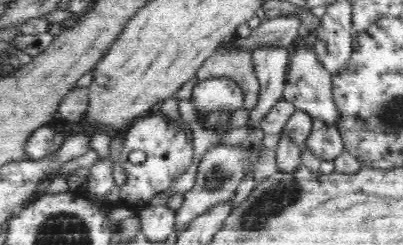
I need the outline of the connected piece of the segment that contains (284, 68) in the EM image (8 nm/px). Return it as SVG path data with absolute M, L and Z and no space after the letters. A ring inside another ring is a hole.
M274 44L253 49L253 66L261 93L256 107L250 110L248 128L260 127L260 120L283 97L291 54L290 48Z

